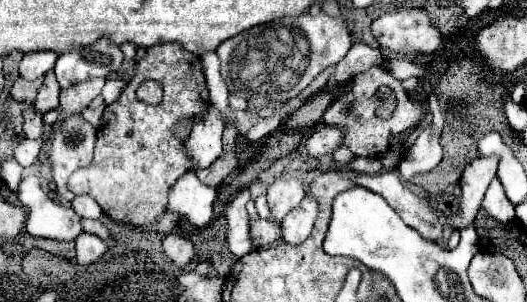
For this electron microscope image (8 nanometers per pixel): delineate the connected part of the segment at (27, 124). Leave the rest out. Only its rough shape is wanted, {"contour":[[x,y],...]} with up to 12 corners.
{"contour":[[34,108],[22,114],[24,134],[34,140],[42,136],[42,116]]}

